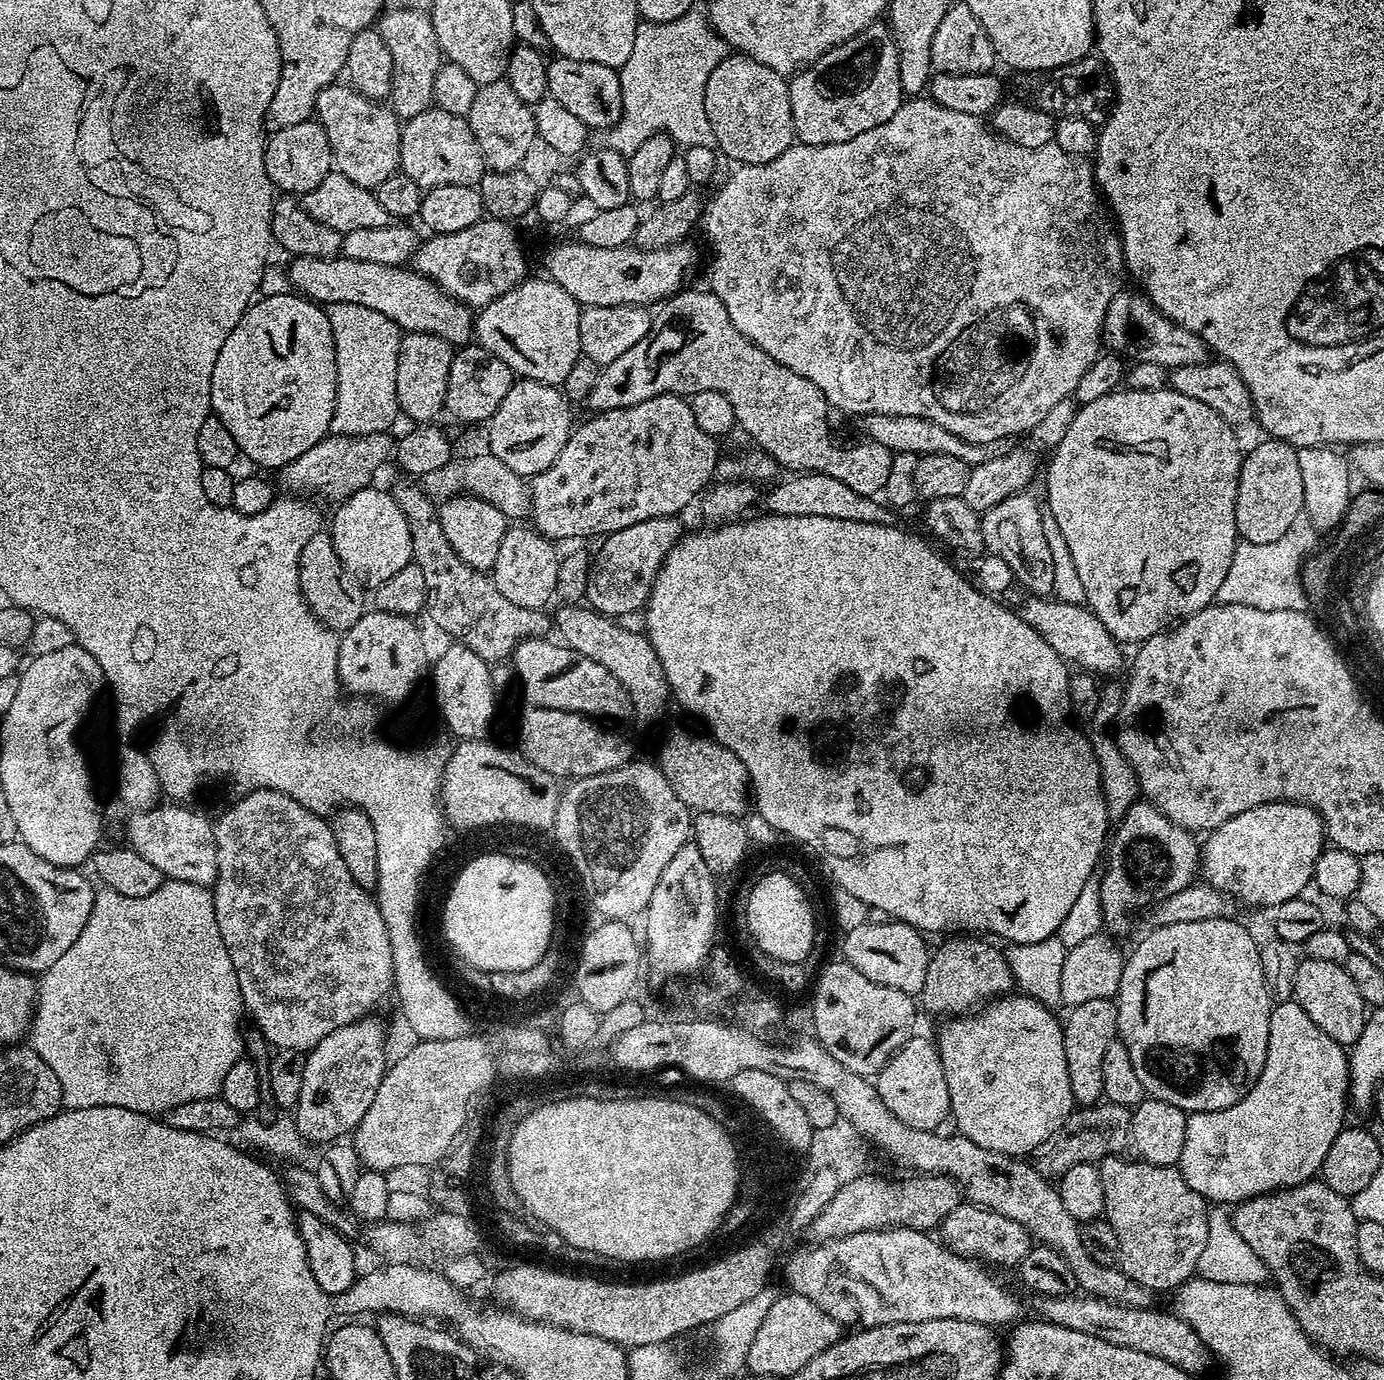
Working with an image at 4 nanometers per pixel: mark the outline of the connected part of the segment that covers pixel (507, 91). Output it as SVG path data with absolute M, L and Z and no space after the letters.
M507 79L495 80L489 84L481 84L474 94L474 103L470 105L470 114L466 118L470 130L474 130L474 138L484 155L484 163L493 172L510 172L519 169L524 163L530 146L536 141L536 113L508 85Z

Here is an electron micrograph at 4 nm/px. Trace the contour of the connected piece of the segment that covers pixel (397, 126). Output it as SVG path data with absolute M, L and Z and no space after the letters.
M337 82L318 94L314 116L326 130L335 167L346 174L350 182L375 190L379 184L386 182L386 178L397 175L402 124L391 107L367 100L361 92Z

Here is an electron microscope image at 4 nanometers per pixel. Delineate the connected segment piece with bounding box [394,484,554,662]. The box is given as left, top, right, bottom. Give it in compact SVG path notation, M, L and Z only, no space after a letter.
M404 484L394 492L396 505L408 517L412 563L422 566L426 577L426 616L429 616L455 643L464 644L478 658L495 662L506 661L525 640L544 638L553 631L554 624L544 608L514 606L510 598L502 598L491 575L466 566L446 539L437 505L421 488Z

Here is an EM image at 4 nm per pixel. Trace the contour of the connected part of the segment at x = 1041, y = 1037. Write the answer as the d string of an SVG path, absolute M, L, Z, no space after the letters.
M1004 994L988 1003L992 1002L993 1004L986 1005L977 1016L965 1015L963 1018L949 1019L952 1021L941 1030L940 1037L935 1037L934 1043L936 1049L940 1052L942 1070L946 1074L946 1086L950 1090L950 1102L952 1103L950 1116L953 1121L956 1119L955 1131L961 1136L970 1138L970 1142L974 1142L986 1150L994 1150L1007 1156L1024 1158L1035 1153L1036 1148L1042 1146L1042 1142L1046 1142L1046 1138L1053 1136L1062 1126L1062 1122L1066 1122L1068 1115L1074 1111L1074 1101L1070 1090L1070 1074L1066 1070L1064 1029L1058 1016L1056 1020L1055 1015L1057 1013L1053 1009L1047 1008L1045 1004L1038 1003L1037 1000L1033 1000L1030 996Z

